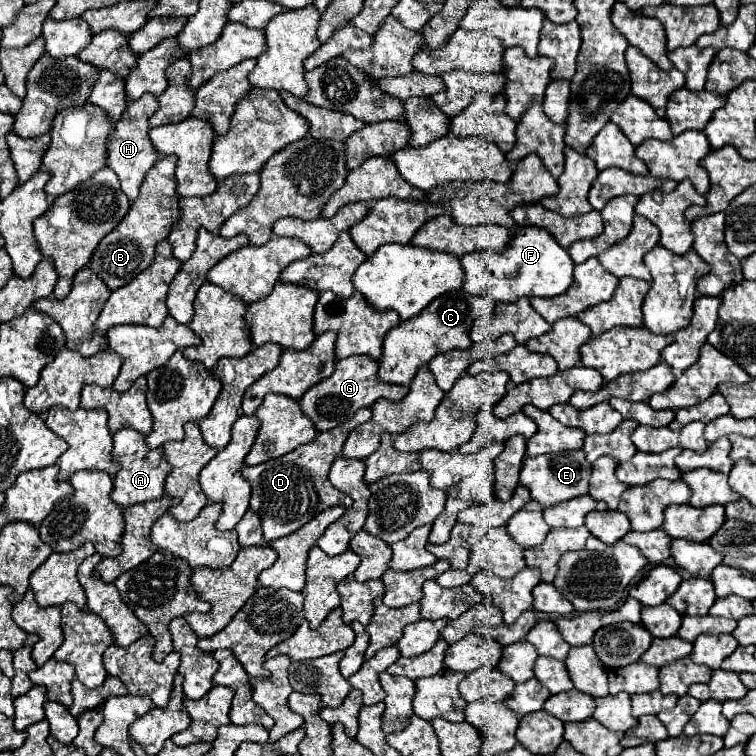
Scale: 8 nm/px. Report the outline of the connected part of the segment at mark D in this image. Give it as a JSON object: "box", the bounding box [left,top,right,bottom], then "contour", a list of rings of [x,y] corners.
{"box":[241,409,371,543],"contour":[[[361,409],[351,419],[341,423],[341,427],[317,433],[309,445],[299,445],[295,451],[291,451],[283,457],[277,457],[277,459],[271,459],[271,461],[253,465],[253,467],[243,467],[241,473],[245,475],[245,479],[251,485],[249,509],[259,515],[263,539],[267,543],[301,529],[305,523],[309,523],[311,517],[319,515],[321,511],[325,511],[333,505],[343,505],[343,507],[353,505],[349,495],[337,491],[329,483],[327,473],[329,473],[331,463],[341,455],[341,447],[343,447],[347,435],[369,419],[371,419],[371,409]]]}

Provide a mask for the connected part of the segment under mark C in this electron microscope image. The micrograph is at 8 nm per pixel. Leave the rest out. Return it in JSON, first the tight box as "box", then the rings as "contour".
{"box":[377,289,493,385],"contour":[[[463,289],[445,293],[437,299],[433,299],[417,317],[409,321],[401,321],[399,327],[391,329],[385,335],[383,341],[383,355],[379,361],[379,373],[377,377],[383,383],[395,383],[395,385],[409,385],[415,377],[417,369],[425,367],[435,355],[451,351],[451,349],[469,349],[471,339],[469,331],[473,327],[473,321],[479,315],[489,317],[493,301],[485,297],[473,297]]]}

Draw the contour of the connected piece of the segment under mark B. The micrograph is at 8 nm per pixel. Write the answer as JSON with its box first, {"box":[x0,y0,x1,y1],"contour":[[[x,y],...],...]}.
{"box":[87,157,177,291],"contour":[[[161,157],[145,175],[147,181],[143,181],[141,185],[141,193],[139,197],[131,203],[125,219],[121,219],[121,223],[101,239],[101,243],[97,245],[97,249],[93,251],[87,267],[97,273],[103,283],[113,291],[119,289],[127,283],[131,283],[141,271],[145,271],[151,261],[153,261],[153,253],[155,253],[155,245],[163,239],[167,239],[173,221],[177,219],[177,209],[165,209],[163,201],[169,197],[173,199],[175,195],[175,157]]]}

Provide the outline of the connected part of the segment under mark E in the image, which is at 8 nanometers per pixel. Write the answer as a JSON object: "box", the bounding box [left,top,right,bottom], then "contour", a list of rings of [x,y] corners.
{"box":[519,449,591,507],"contour":[[[579,449],[579,451],[563,451],[563,453],[549,453],[533,459],[529,457],[523,459],[519,483],[531,491],[531,499],[535,499],[543,507],[551,507],[555,503],[587,495],[589,475],[591,475],[591,465],[585,461],[585,453]]]}

